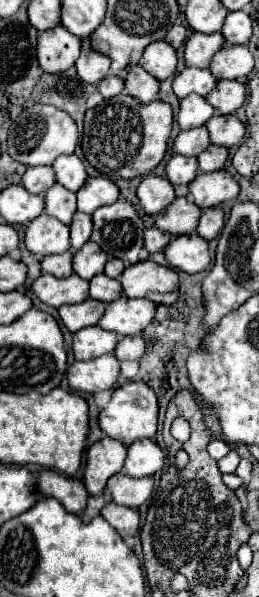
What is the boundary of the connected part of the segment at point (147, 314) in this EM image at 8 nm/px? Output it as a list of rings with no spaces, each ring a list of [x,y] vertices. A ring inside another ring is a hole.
[[[116,299],[106,305],[100,319],[100,327],[106,331],[116,331],[118,335],[140,335],[152,321],[156,305],[148,299]]]

